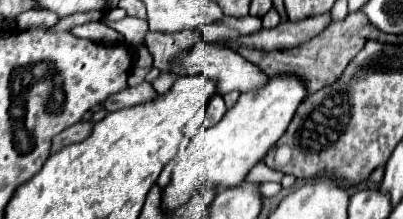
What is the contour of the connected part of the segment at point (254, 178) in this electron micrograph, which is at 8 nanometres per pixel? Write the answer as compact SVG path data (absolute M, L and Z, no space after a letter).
M258 161L252 169L250 169L250 175L244 179L244 181L250 181L250 183L264 183L264 181L280 181L284 175L280 171L274 171L270 167L266 167L262 161Z

